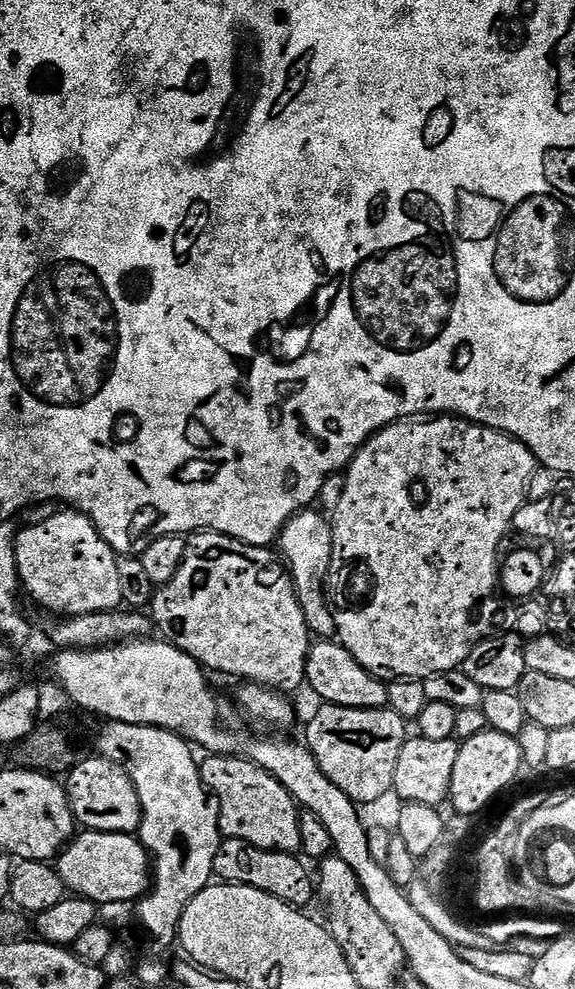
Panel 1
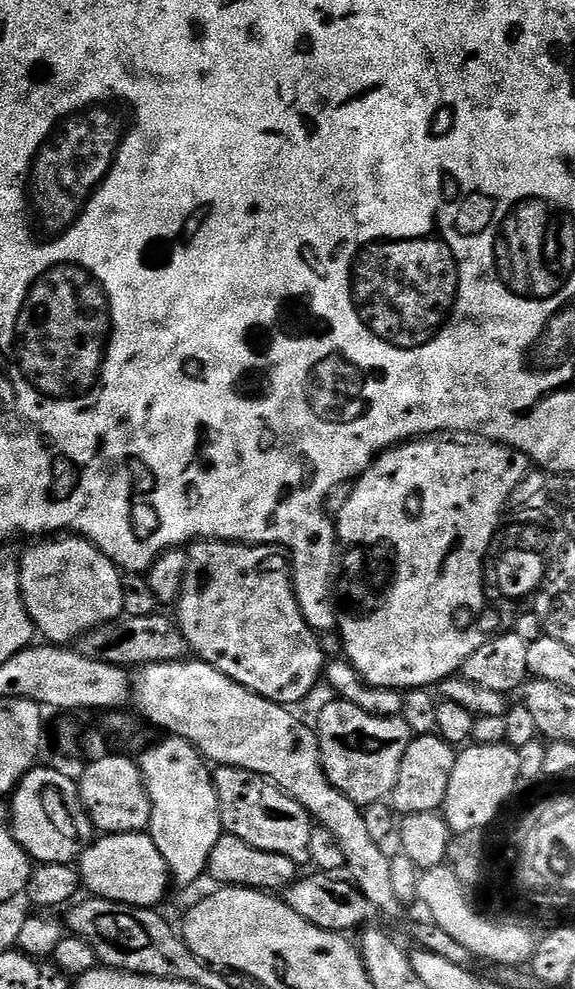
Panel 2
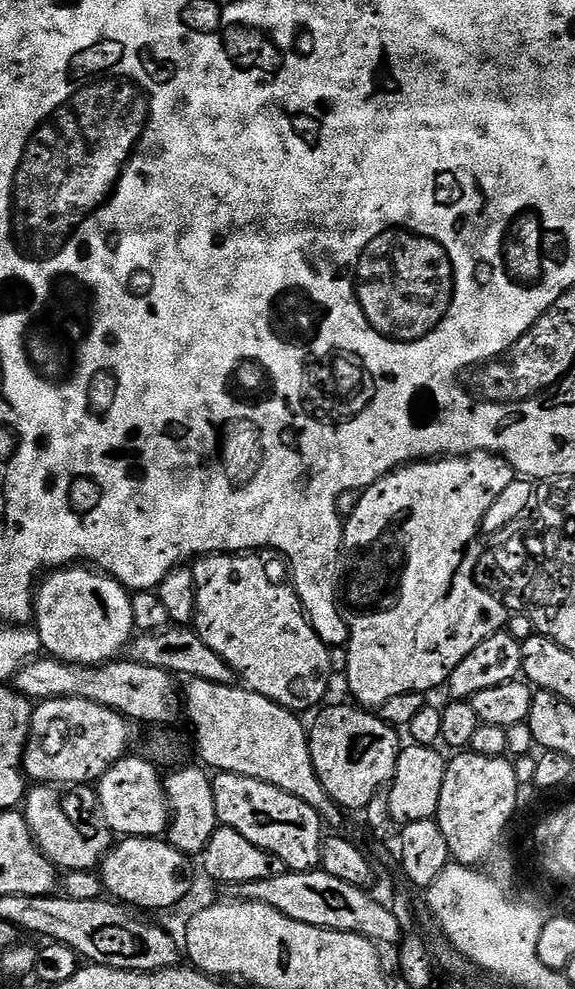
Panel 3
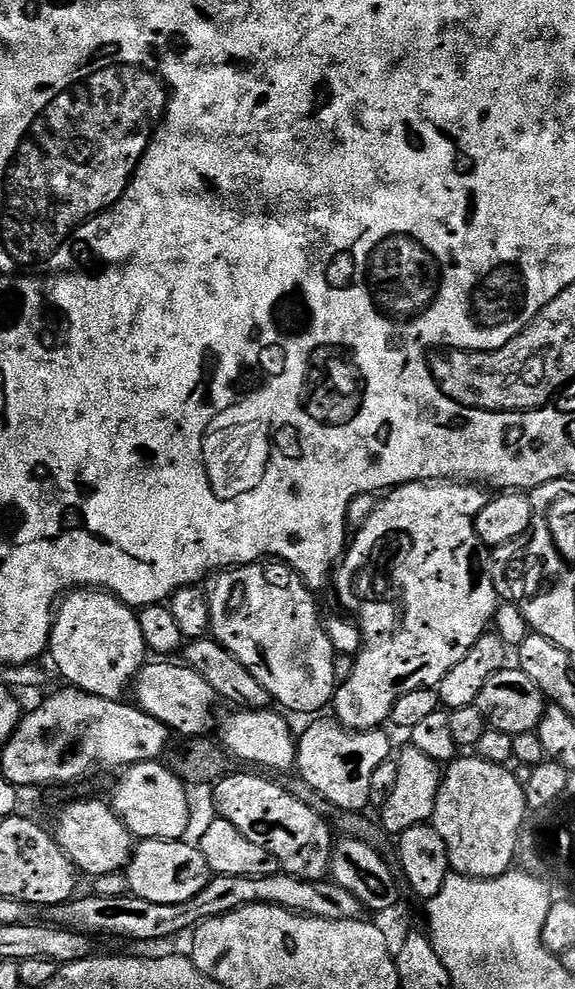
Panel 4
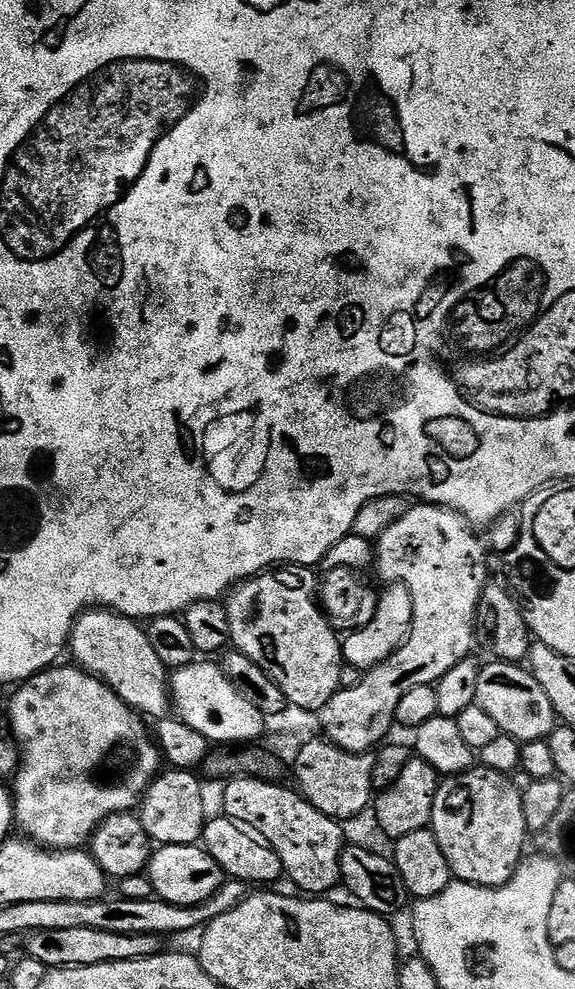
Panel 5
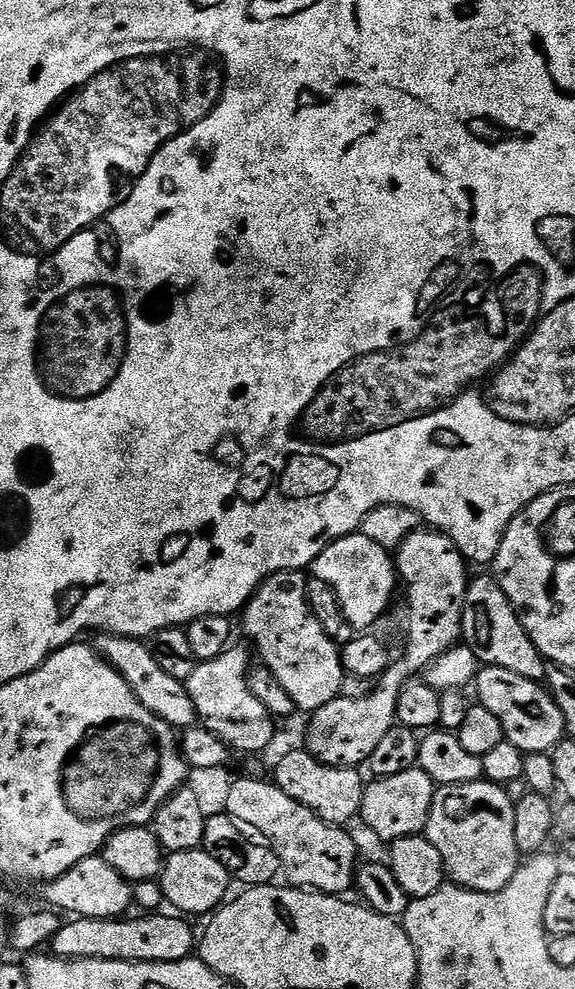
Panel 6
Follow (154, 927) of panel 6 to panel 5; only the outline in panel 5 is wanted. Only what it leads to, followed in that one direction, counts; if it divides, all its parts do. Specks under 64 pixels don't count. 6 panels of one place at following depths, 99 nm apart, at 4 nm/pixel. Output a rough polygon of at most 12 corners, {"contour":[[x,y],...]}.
{"contour":[[31,933],[26,952],[50,970],[160,955],[154,934]]}

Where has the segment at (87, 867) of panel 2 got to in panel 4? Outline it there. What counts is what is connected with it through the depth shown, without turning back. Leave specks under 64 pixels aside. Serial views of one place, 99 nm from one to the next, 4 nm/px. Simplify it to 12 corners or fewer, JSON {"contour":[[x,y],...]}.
{"contour":[[184,840],[139,841],[126,869],[146,902],[190,902],[212,881]]}

